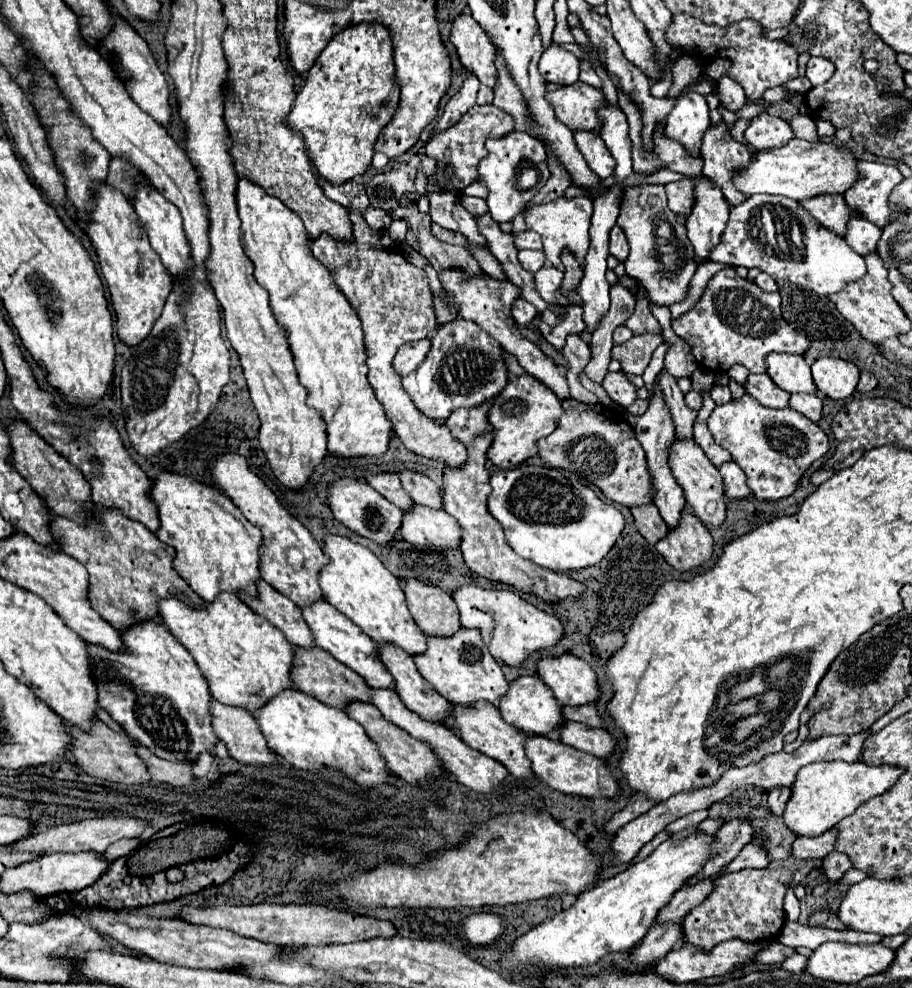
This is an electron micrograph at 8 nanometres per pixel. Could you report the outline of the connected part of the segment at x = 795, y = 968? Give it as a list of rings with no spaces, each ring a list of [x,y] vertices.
[[[796,954],[796,956],[790,956],[788,960],[784,960],[782,962],[782,968],[784,970],[792,970],[792,972],[802,972],[804,968],[806,968],[806,962],[808,962],[808,958],[806,956],[802,956],[802,954]]]

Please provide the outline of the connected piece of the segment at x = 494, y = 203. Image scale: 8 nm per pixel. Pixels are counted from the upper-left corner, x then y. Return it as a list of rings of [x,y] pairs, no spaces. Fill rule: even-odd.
[[[510,132],[502,140],[488,140],[486,148],[488,148],[488,156],[478,164],[480,178],[490,190],[486,204],[490,208],[490,216],[496,222],[510,222],[518,212],[524,210],[524,206],[532,200],[532,196],[540,190],[540,186],[546,184],[546,180],[550,178],[548,156],[546,156],[544,146],[536,140],[532,140],[532,136],[528,136],[526,132]],[[528,168],[538,172],[538,182],[532,188],[520,188],[520,184],[518,184],[520,176]]]

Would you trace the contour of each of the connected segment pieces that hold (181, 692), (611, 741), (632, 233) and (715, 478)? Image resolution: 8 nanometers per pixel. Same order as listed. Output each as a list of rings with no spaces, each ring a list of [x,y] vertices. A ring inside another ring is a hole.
[[[156,622],[134,624],[132,628],[120,630],[120,636],[122,642],[130,648],[128,654],[112,654],[94,644],[88,648],[94,668],[94,680],[98,684],[98,704],[110,712],[110,716],[122,726],[126,736],[148,748],[158,758],[194,764],[202,752],[212,752],[218,742],[218,736],[212,730],[212,714],[208,708],[212,694],[204,674],[196,666],[196,660],[166,630],[166,626]]]
[[[566,722],[560,726],[560,740],[576,750],[594,754],[598,758],[608,758],[616,748],[616,738],[612,738],[602,728],[592,728],[578,722]]]
[[[646,184],[624,190],[624,206],[618,216],[618,226],[624,230],[630,246],[630,256],[624,262],[626,276],[636,280],[650,304],[672,306],[682,302],[698,264],[694,260],[692,244],[686,238],[686,226],[676,220],[674,212],[666,204],[664,186]]]
[[[674,440],[670,468],[676,482],[684,490],[686,506],[694,512],[694,516],[702,524],[706,524],[708,528],[718,528],[726,520],[726,498],[724,498],[726,490],[718,468],[704,456],[704,450],[694,440]]]

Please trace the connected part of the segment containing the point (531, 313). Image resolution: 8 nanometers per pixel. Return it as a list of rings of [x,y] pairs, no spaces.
[[[518,298],[512,306],[512,316],[520,326],[530,326],[532,320],[536,318],[536,308],[532,304],[528,304],[526,300]]]

